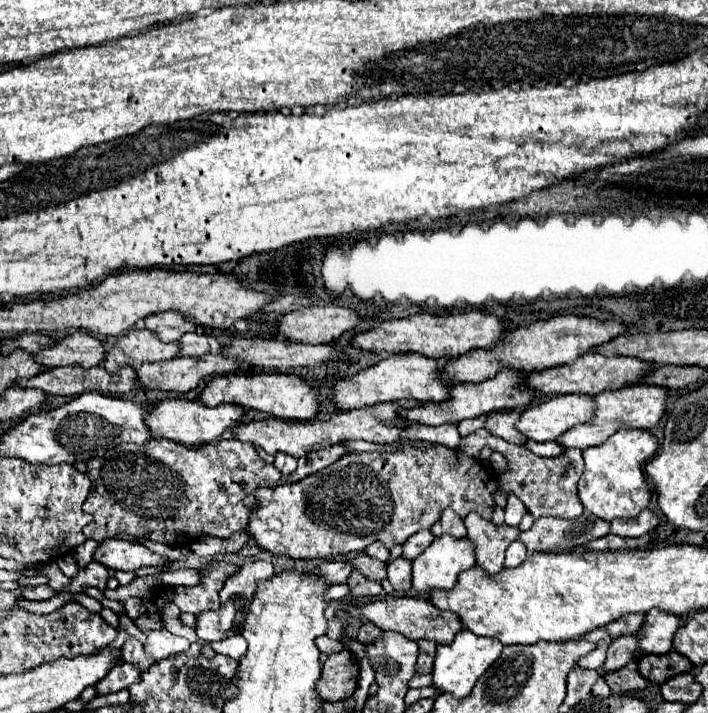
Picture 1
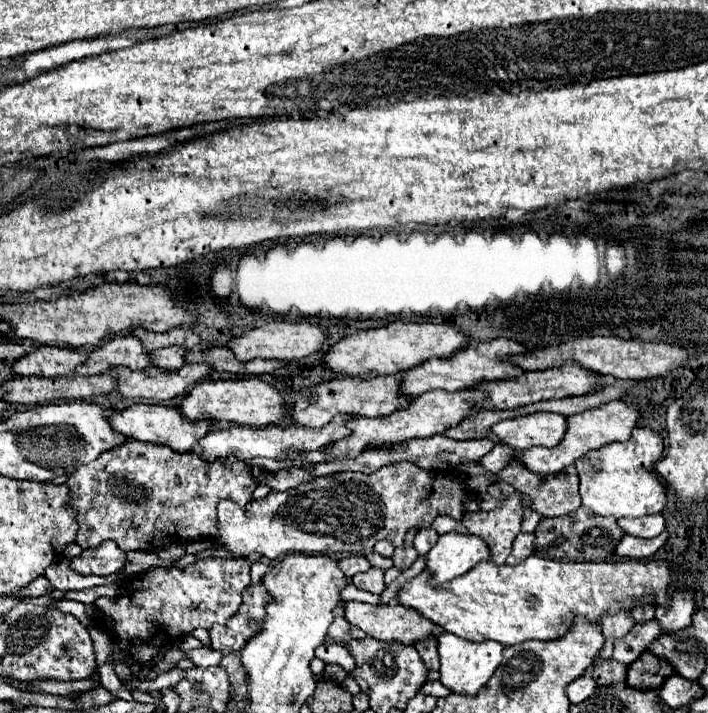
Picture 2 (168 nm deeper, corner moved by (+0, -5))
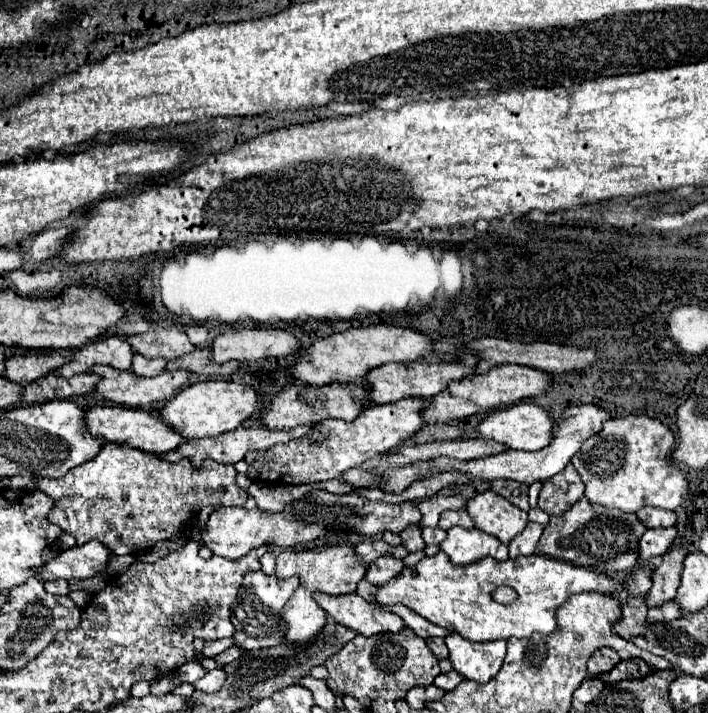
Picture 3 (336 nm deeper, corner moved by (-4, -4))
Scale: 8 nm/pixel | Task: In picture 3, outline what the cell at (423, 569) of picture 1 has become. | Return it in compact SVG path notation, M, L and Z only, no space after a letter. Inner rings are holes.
M453 526L447 530L447 538L439 544L455 566L467 566L475 560L491 556L495 560L507 560L507 546L503 546L495 536L483 534L477 528L465 530Z

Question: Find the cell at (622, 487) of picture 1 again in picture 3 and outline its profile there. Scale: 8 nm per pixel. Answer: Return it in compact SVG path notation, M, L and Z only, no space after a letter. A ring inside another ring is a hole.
M649 416L611 418L603 430L591 436L571 464L585 482L585 496L593 504L637 512L643 506L675 510L689 494L685 472L671 460L673 432Z

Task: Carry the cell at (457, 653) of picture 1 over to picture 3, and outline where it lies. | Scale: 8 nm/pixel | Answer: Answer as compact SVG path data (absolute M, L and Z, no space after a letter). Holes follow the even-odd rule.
M451 632L445 638L449 648L449 660L453 670L459 672L465 680L473 680L477 684L487 684L499 670L505 658L505 642L471 642Z

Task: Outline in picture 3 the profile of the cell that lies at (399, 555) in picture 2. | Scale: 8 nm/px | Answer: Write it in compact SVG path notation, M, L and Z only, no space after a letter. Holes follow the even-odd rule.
M417 524L415 526L407 526L401 532L401 540L403 540L403 546L407 548L407 552L417 552L417 550L425 548L425 542L421 538L421 528Z

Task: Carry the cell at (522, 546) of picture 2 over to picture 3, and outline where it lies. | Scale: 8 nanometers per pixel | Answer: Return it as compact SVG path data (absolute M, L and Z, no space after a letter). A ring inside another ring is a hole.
M529 522L527 528L517 534L511 544L509 544L509 558L517 558L517 556L529 556L535 552L537 548L537 542L541 538L541 532L543 532L543 526L535 524L535 522Z

